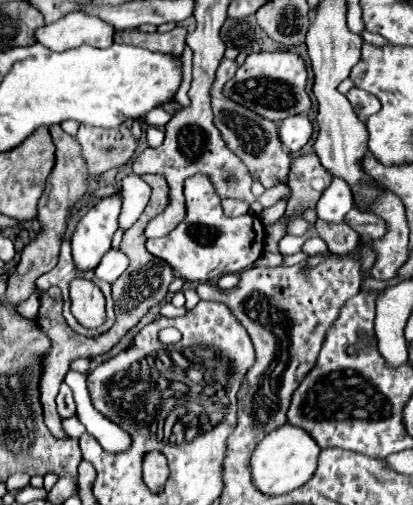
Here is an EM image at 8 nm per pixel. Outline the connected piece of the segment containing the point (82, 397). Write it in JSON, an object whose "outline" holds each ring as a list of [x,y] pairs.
{"outline":[[[70,369],[64,381],[74,391],[76,417],[80,417],[86,431],[102,445],[104,451],[108,451],[108,453],[126,451],[132,445],[130,435],[120,425],[112,423],[108,417],[104,417],[102,413],[98,413],[92,407],[90,395],[88,395],[88,389],[86,389],[86,373],[78,373],[78,371]]]}

